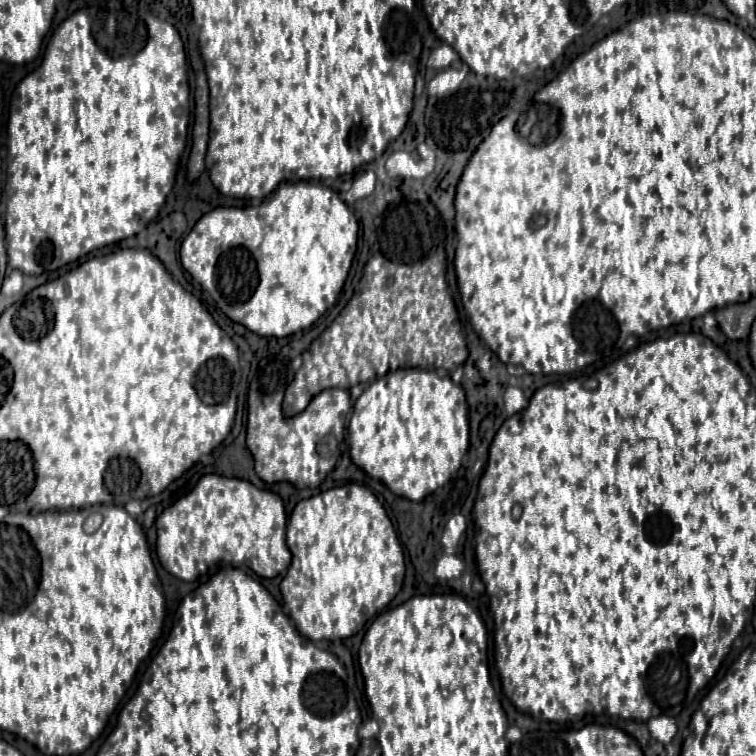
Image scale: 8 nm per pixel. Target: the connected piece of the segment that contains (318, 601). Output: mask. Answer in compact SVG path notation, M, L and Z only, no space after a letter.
M346 484L298 502L288 522L288 548L292 552L292 564L280 584L282 598L298 632L314 642L354 636L358 630L366 628L402 588L402 546L390 518L386 516L386 510L378 502L378 498L364 486Z

